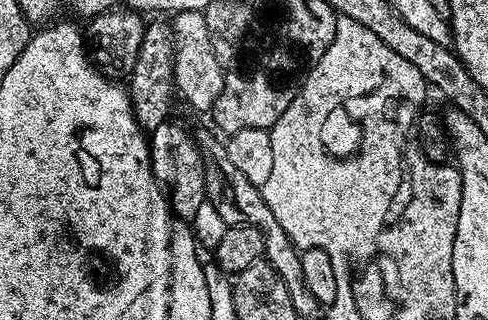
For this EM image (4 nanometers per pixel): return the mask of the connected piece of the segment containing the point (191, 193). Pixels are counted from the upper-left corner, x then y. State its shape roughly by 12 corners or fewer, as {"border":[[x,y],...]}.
{"border":[[150,130],[153,175],[181,221],[207,205],[194,136]]}

